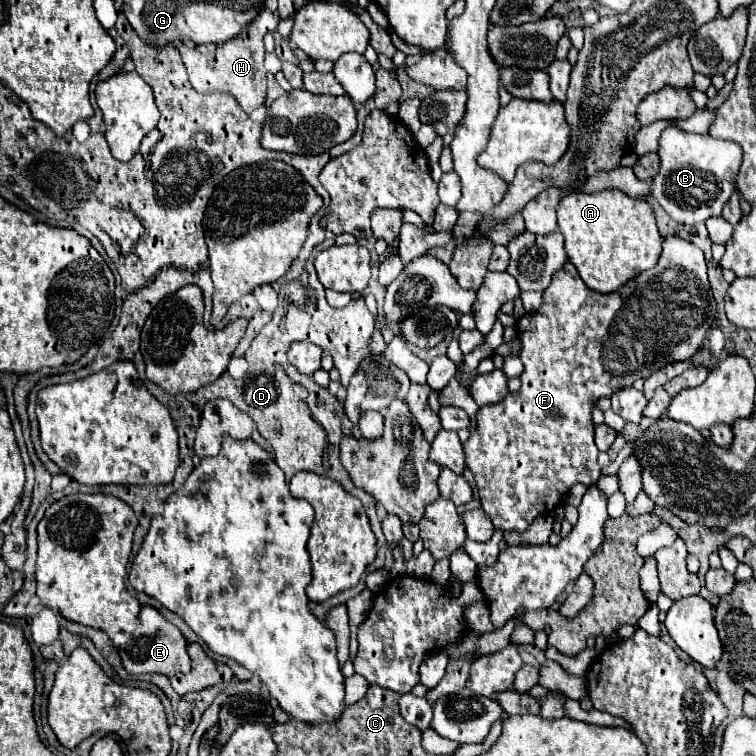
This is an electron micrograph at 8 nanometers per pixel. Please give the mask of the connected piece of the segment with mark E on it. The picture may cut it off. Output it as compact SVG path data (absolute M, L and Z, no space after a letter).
M150 605L142 607L138 621L140 621L140 631L138 631L136 639L130 639L130 643L126 643L120 649L120 657L122 657L122 663L128 673L174 675L174 673L188 673L192 669L192 661L188 655L188 641L184 639L184 635L180 633L180 629L176 625L172 625L170 621L166 621L162 617L162 613L156 607L150 607Z

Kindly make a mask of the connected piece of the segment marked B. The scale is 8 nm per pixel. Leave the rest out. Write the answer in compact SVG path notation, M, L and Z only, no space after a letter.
M668 127L668 129L664 129L664 133L660 137L658 155L660 155L660 173L658 173L658 177L654 177L652 197L662 205L662 209L674 221L694 225L694 223L704 223L710 217L722 215L724 205L728 203L732 193L738 191L736 177L738 177L738 169L742 163L742 147L738 147L738 143L714 139L712 135L688 133L688 131L682 131L678 127Z

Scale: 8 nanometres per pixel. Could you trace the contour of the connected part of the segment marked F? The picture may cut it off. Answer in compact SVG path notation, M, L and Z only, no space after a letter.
M666 237L664 239L664 249L662 249L662 255L660 255L658 263L652 269L644 271L640 277L628 281L624 287L620 287L614 293L598 293L598 291L588 289L584 285L584 281L580 279L576 267L570 261L560 271L556 271L550 287L544 291L542 307L538 311L534 311L534 313L526 313L516 323L518 337L520 337L520 343L522 343L520 359L524 363L524 373L520 377L520 381L522 381L520 391L508 395L502 403L496 403L496 405L490 405L490 407L482 407L478 411L478 415L476 415L476 429L470 433L470 439L464 445L466 465L474 473L474 479L476 479L476 485L478 485L478 495L480 495L480 501L482 501L482 509L492 519L494 527L500 529L500 531L526 531L536 517L550 515L550 511L554 511L564 501L564 495L568 493L568 489L572 485L576 485L576 483L584 483L586 487L594 485L600 479L600 475L602 475L600 467L598 467L598 461L596 461L598 447L594 443L594 423L592 423L592 411L596 407L596 401L602 399L602 397L612 397L618 389L630 387L636 379L650 377L654 371L662 369L666 363L690 359L704 345L714 319L716 319L716 301L712 297L712 289L710 289L710 281L708 281L706 257L696 245L692 245L690 241L680 239L680 237Z

